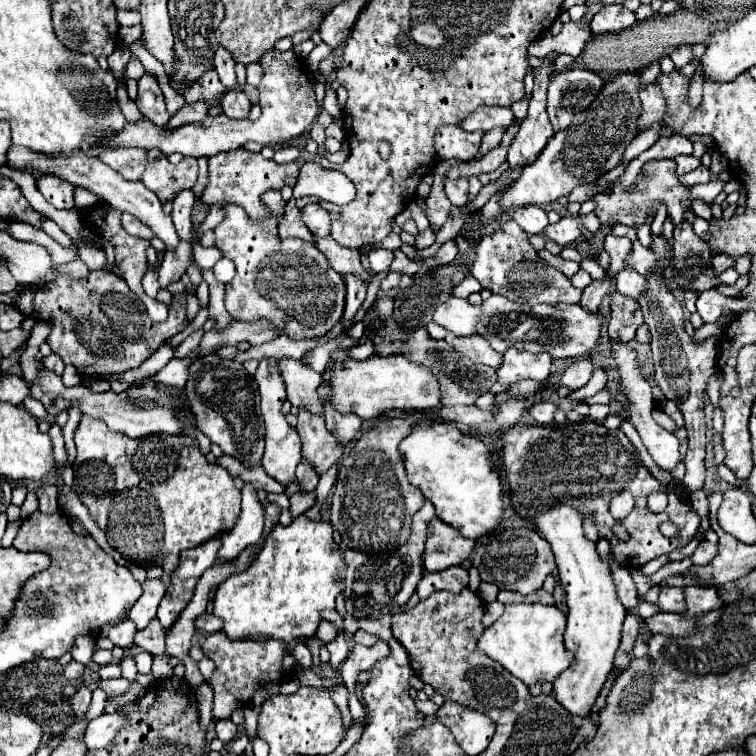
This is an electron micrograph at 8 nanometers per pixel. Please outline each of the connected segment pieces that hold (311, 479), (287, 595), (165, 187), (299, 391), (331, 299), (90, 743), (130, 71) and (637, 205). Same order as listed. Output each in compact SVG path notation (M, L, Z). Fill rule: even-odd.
M302 462L298 468L296 468L296 484L288 484L286 486L286 496L292 496L296 492L312 492L318 484L318 474L314 474L310 470L310 464L308 462Z
M298 516L290 526L274 526L266 536L266 544L260 550L256 562L240 574L232 574L222 582L214 594L214 616L224 620L224 634L230 640L284 640L294 642L302 636L314 636L320 624L320 612L336 606L336 596L344 588L334 580L334 574L344 574L344 560L340 552L332 550L332 526L328 522L314 522L306 516Z
M150 150L146 170L140 180L160 198L160 202L168 202L174 200L178 192L192 188L196 176L198 176L196 158L184 158L180 164L172 166L162 152Z
M290 358L278 360L278 368L286 382L290 404L296 408L306 408L316 416L324 416L324 404L316 392L322 380L320 372L304 366L302 362L294 362Z
M278 190L264 192L260 202L268 208L270 216L266 220L256 222L242 206L228 204L224 206L224 222L214 228L216 246L236 264L236 276L226 284L226 310L240 322L266 320L292 340L320 338L342 320L346 282L312 242L296 238L280 240L276 226L286 202Z
M102 714L94 720L90 720L86 734L84 734L84 742L88 748L104 748L114 736L116 732L122 728L122 718L118 714Z
M132 56L130 58L130 62L128 62L128 66L126 66L126 78L130 78L130 80L140 80L142 76L144 76L144 66L142 66L142 62L136 58L136 56Z
M654 160L654 162L648 162L642 170L646 176L650 176L648 180L634 182L630 188L614 186L594 198L594 202L596 202L594 212L600 218L600 222L606 222L606 218L618 218L620 224L638 228L640 224L644 224L644 220L650 212L658 210L660 202L664 202L668 206L668 216L674 220L674 224L684 222L684 210L690 208L690 188L686 188L678 180L676 170L674 170L674 162L672 160Z

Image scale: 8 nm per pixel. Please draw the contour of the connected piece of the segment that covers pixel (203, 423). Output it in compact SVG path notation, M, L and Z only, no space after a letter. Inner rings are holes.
M208 354L190 366L190 378L186 382L186 394L192 412L198 420L198 428L216 442L224 454L260 464L264 452L264 422L258 410L258 388L254 378L240 368L238 362L220 360L216 354Z

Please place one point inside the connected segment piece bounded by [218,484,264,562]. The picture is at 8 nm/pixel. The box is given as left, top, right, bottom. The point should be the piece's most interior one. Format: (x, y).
(248, 529)

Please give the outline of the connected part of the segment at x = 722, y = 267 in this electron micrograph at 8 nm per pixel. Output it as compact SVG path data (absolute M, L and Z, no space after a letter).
M720 254L711 260L711 264L715 270L716 276L718 276L727 269L727 266L734 268L736 265L736 260L726 256L725 254Z

